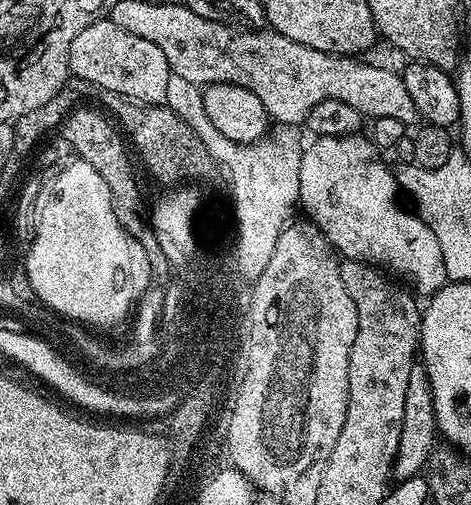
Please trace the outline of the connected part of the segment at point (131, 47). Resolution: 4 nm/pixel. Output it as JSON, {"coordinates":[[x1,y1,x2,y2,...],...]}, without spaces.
{"coordinates":[[110,19,94,21,69,47,67,60,70,72,83,82,91,78,109,89,116,89,117,95,127,93,137,98,142,105,163,105,165,87,171,78,171,68,165,55,157,48,157,43,141,39,141,35,129,35,129,31,117,27]]}

